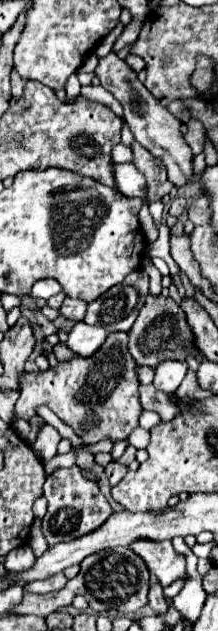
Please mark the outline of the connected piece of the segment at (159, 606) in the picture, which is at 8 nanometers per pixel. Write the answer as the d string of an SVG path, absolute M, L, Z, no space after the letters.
M157 582L157 584L151 584L149 588L149 606L157 612L167 612L167 602L165 602L165 596L163 596L163 586Z

